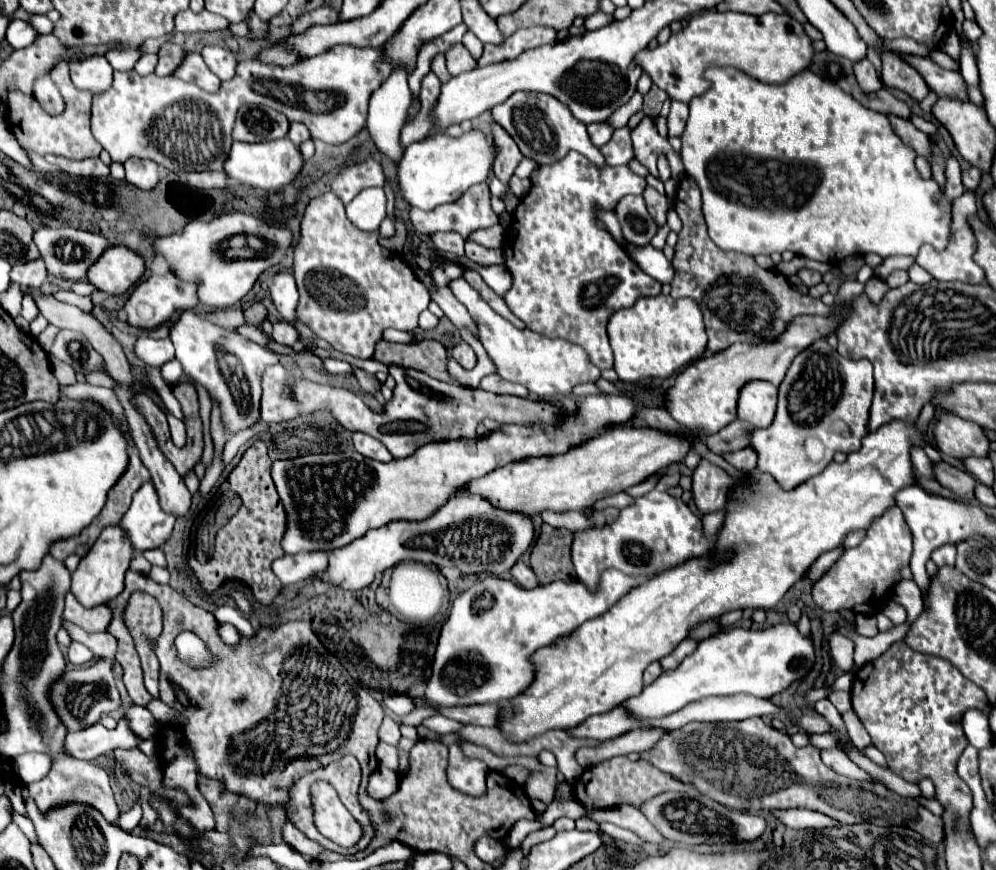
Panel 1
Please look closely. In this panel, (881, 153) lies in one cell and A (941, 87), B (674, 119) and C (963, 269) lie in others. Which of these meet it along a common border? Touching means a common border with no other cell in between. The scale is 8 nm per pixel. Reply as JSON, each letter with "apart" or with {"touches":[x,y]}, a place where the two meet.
{"A":"apart","B":{"touches":[686,120]},"C":{"touches":[948,236]}}

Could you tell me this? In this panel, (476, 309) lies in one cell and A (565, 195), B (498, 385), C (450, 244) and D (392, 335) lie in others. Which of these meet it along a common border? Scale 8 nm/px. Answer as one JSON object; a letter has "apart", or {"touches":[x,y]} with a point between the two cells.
{"A":{"touches":[569,342]},"B":{"touches":[513,382]},"C":"apart","D":"apart"}

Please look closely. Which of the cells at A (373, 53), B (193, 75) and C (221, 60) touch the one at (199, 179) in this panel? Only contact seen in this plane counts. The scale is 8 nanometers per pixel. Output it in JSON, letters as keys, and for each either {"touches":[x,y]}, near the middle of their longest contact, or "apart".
{"A":{"touches":[204,170]},"B":"apart","C":"apart"}

